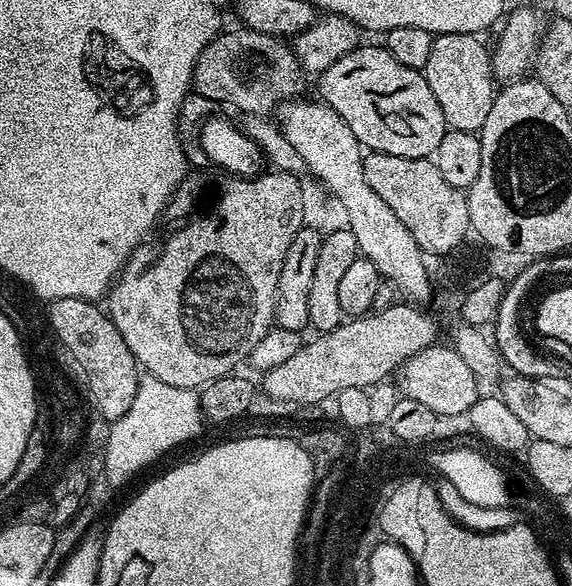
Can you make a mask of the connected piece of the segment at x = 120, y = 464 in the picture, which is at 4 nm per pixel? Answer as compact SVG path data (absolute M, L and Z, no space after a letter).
M143 375L138 381L136 398L132 398L128 414L113 421L106 434L111 480L125 485L141 468L172 451L177 444L192 439L202 424L202 401L195 389L168 386L168 382L160 382L160 378Z

